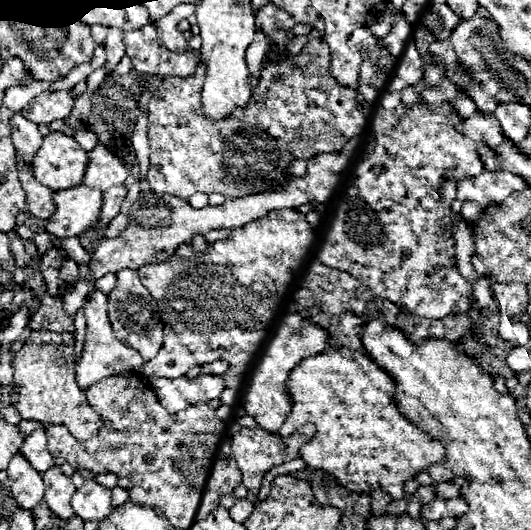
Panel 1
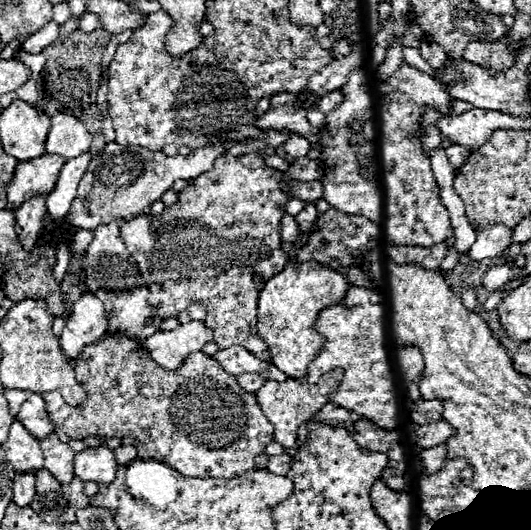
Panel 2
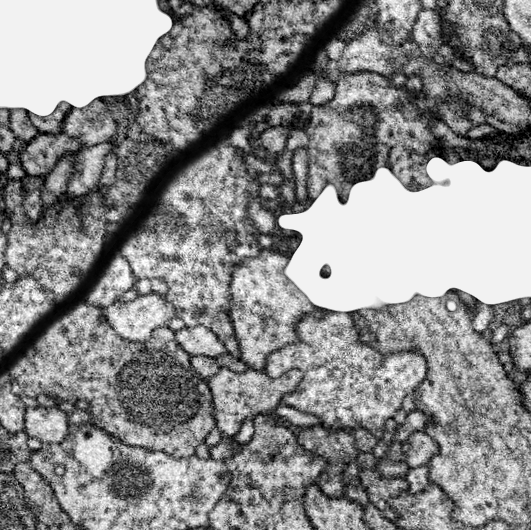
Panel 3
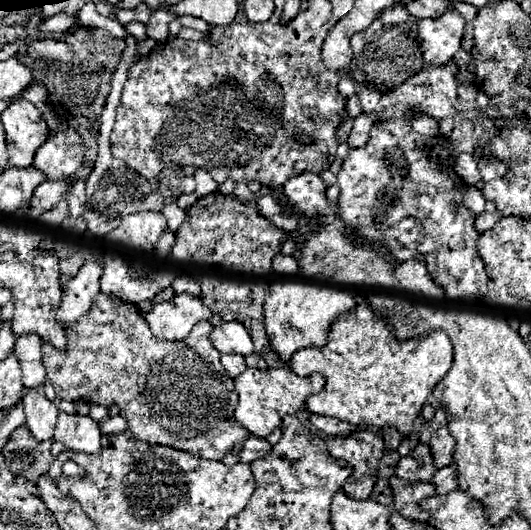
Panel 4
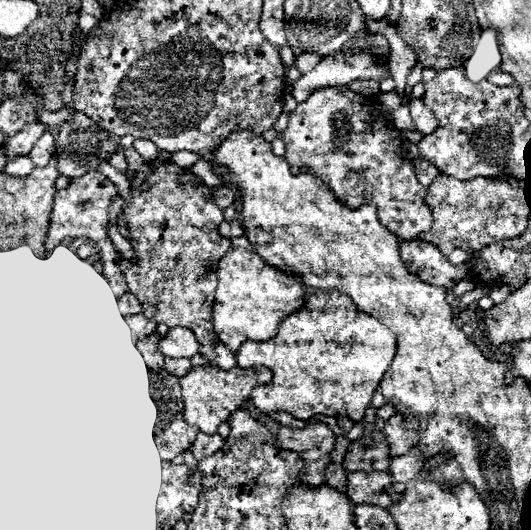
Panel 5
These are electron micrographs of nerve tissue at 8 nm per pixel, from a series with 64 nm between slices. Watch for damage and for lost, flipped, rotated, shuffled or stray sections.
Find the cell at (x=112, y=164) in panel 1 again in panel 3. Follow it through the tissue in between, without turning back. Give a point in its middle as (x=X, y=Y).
(x=92, y=120)

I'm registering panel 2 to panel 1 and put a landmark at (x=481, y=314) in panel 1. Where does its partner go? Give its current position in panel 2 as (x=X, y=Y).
(x=454, y=241)

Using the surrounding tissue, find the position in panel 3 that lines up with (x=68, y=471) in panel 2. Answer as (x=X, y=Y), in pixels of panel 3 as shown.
(x=16, y=424)

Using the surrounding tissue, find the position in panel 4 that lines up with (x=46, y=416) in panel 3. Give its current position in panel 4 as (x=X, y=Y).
(x=75, y=420)

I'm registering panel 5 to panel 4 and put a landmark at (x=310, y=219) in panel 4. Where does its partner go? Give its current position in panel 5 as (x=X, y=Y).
(x=255, y=179)

